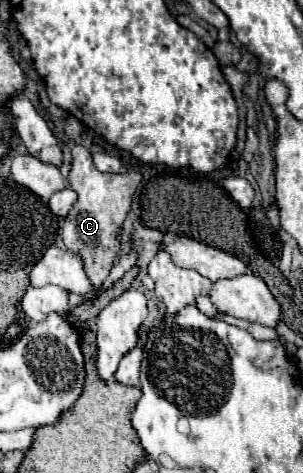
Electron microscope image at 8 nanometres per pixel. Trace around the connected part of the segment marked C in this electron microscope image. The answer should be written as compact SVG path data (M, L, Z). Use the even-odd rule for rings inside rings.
M76 144L72 148L72 170L68 174L68 182L70 182L70 188L78 194L78 200L64 220L62 240L68 250L82 256L84 270L96 286L102 284L102 280L108 276L112 268L112 260L120 248L116 234L128 216L132 198L140 180L142 176L138 172L104 174L94 166L92 154L84 146Z

